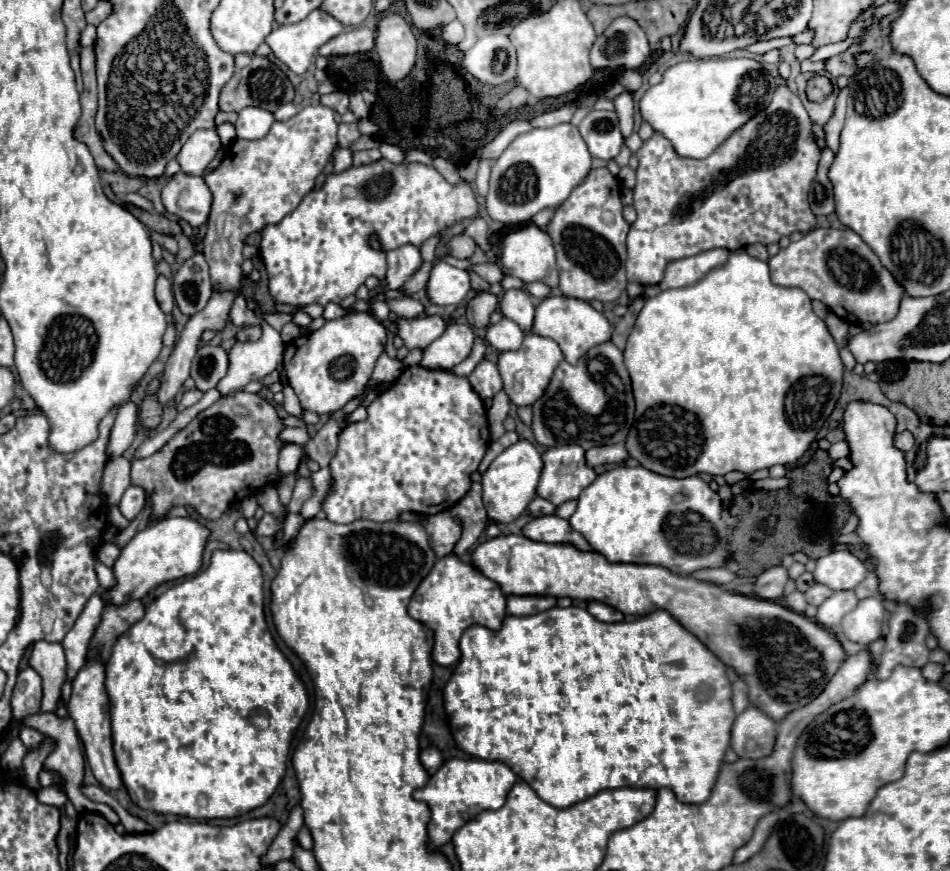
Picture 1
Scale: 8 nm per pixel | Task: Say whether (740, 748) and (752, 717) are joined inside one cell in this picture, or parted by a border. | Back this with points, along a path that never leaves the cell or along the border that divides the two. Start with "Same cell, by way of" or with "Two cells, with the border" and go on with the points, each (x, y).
Same cell, by way of (740, 732)

